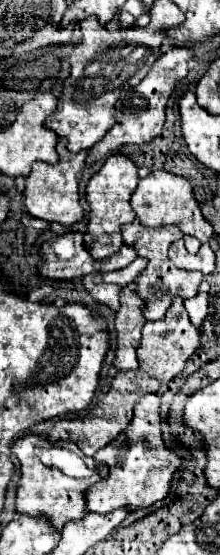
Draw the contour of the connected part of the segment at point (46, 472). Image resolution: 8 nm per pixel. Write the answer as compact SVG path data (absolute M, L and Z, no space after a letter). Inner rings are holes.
M80 455L82 459L84 459L84 463L90 467L90 469L98 469L98 475L96 477L90 477L90 479L72 479L72 477L66 477L64 473L60 473L60 471L54 471L54 469L48 469L48 467L44 467L40 461L36 461L34 459L34 463L30 463L30 465L24 465L22 467L22 477L20 477L20 481L18 481L18 489L16 489L16 511L18 513L24 513L24 515L30 515L30 517L46 517L48 521L50 521L50 525L54 525L54 529L56 531L60 531L60 527L64 525L64 523L68 523L68 521L74 521L74 519L82 519L84 515L86 515L86 497L84 497L84 493L86 493L86 489L92 486L100 479L100 468L94 468L94 461L90 459L90 457L84 457L84 455Z

